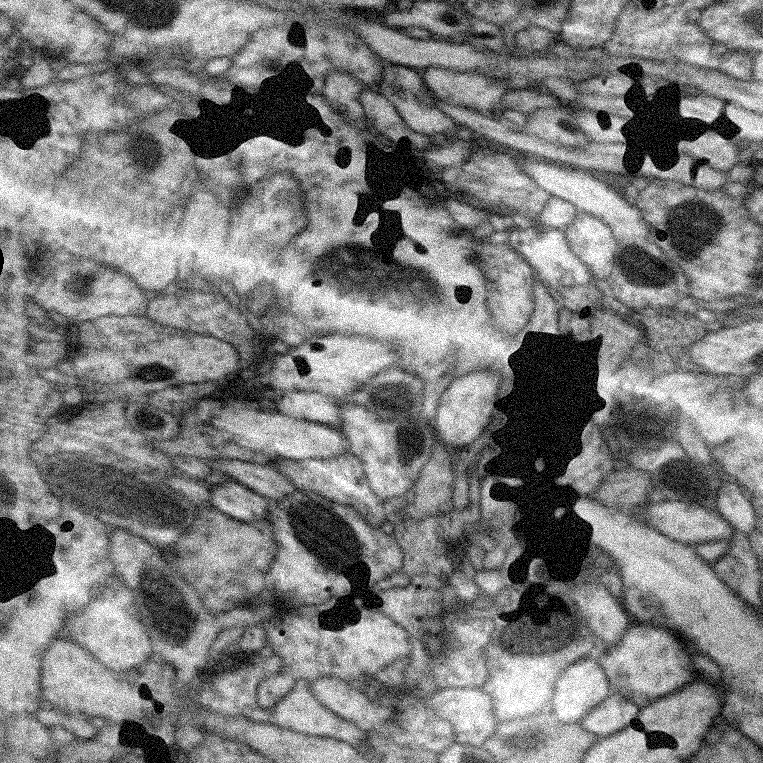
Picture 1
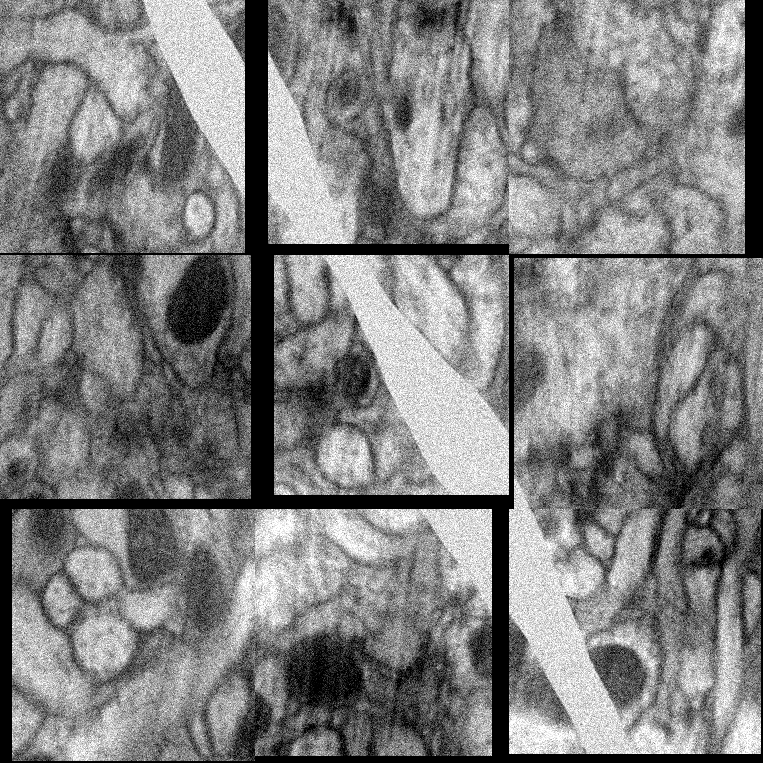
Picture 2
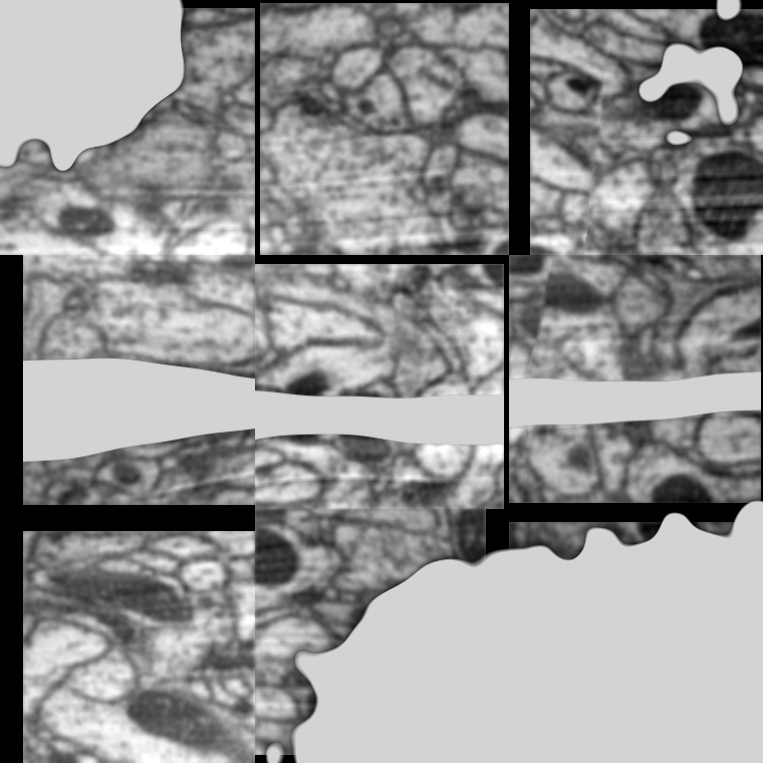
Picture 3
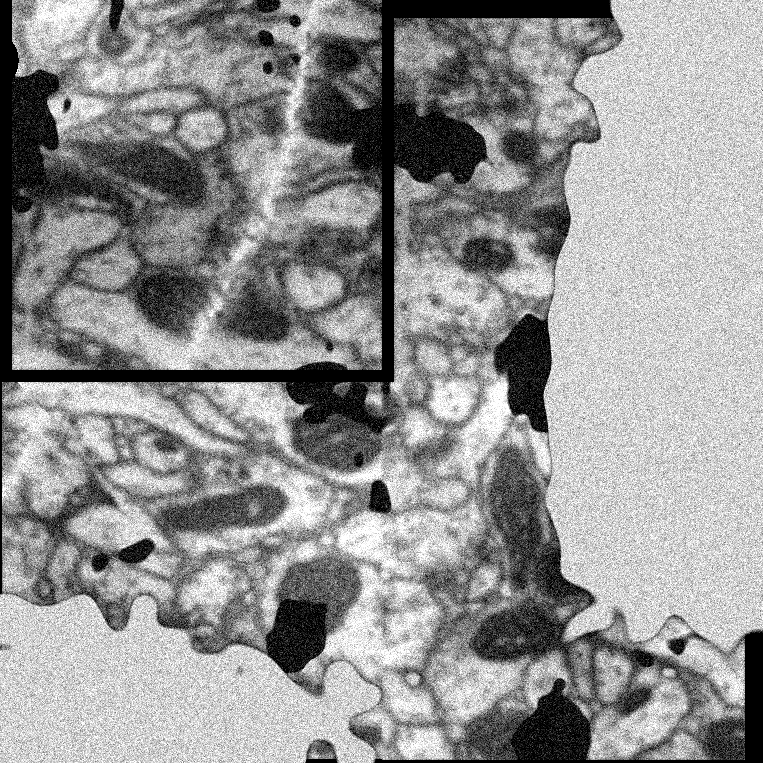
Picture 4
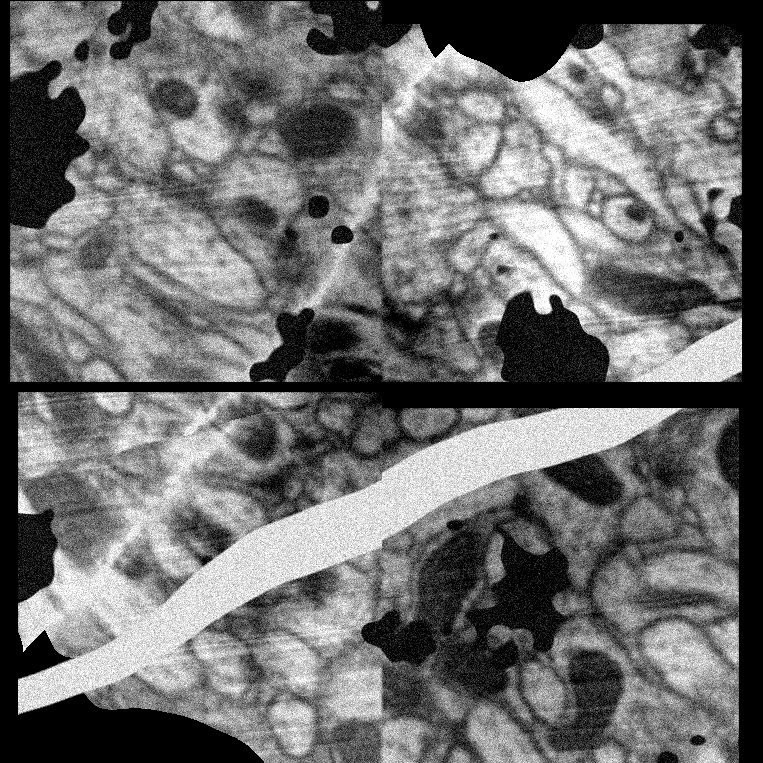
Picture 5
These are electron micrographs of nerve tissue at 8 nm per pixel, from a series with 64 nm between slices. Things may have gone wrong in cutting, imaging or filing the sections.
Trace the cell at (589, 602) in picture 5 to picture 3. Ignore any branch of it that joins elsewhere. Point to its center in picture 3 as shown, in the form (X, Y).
(616, 449)

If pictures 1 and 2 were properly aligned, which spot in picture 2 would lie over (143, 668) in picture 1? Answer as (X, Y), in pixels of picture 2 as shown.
(68, 160)

